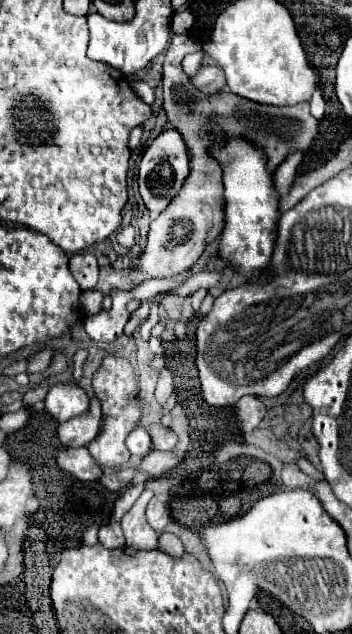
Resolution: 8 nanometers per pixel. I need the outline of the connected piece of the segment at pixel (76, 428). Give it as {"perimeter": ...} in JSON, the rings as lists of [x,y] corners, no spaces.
{"perimeter":[[[92,397],[90,415],[78,417],[78,419],[74,417],[74,419],[62,423],[58,427],[58,439],[62,441],[64,447],[84,447],[84,445],[88,445],[98,435],[100,417],[102,417],[100,401],[96,397]]]}

